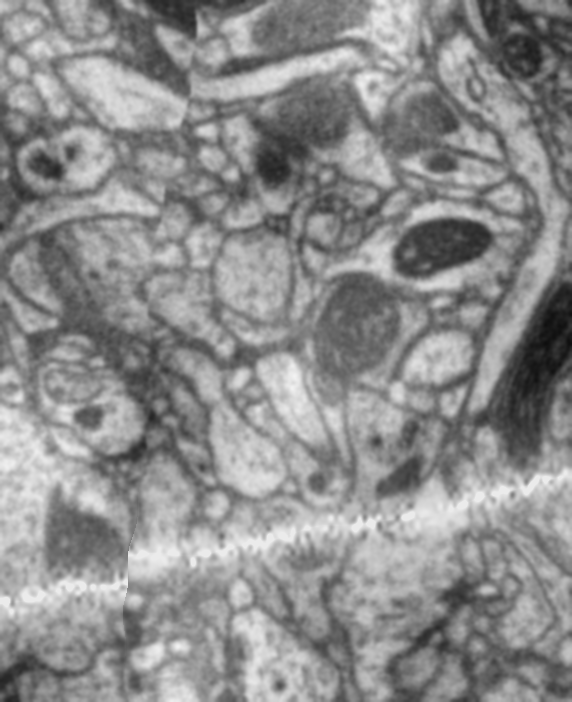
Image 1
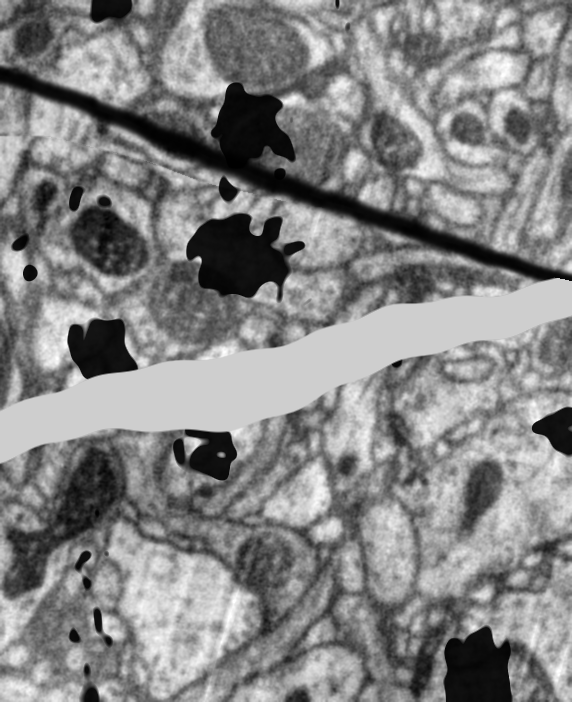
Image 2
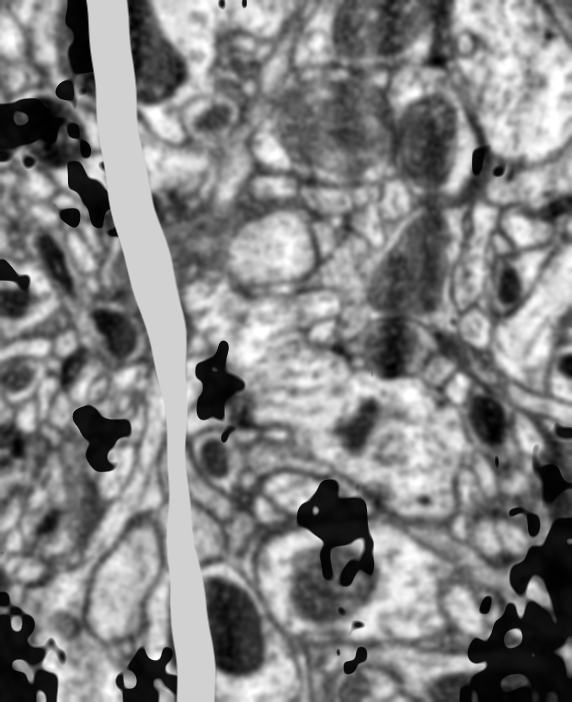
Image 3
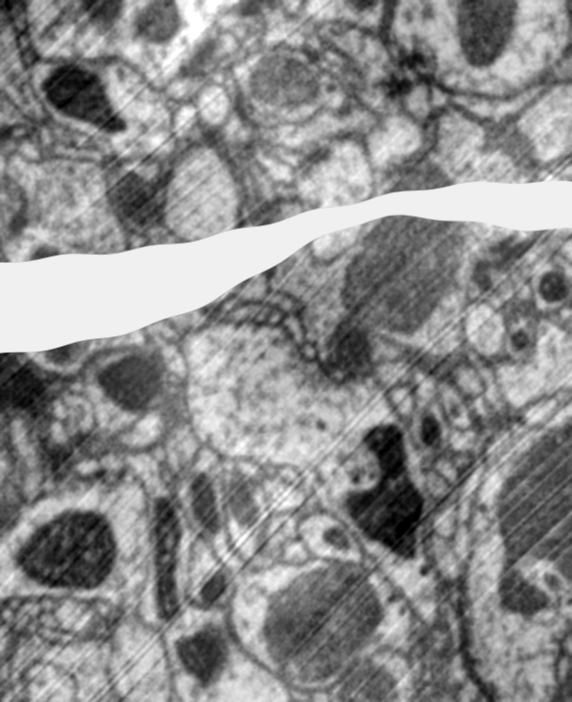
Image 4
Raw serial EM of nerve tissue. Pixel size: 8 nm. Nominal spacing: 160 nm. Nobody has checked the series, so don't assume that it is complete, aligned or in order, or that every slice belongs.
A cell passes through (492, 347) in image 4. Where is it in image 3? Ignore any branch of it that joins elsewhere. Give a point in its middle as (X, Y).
(475, 329)

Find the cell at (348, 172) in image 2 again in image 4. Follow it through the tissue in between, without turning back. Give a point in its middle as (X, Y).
(213, 103)

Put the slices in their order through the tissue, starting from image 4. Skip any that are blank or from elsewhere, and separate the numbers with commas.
4, 3, 2, 1

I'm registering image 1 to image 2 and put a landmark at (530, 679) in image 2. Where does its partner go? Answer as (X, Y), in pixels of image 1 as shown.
(13, 684)

